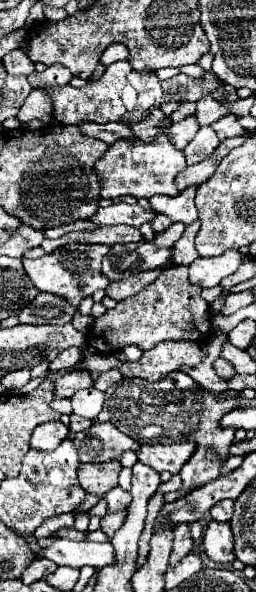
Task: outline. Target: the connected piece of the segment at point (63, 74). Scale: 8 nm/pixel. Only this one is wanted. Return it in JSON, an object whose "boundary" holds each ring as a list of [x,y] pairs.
{"boundary":[[[50,65],[50,67],[46,67],[46,71],[44,73],[32,73],[30,77],[28,77],[28,81],[30,81],[30,85],[32,87],[42,87],[42,89],[52,89],[52,87],[64,87],[64,85],[68,85],[70,83],[70,79],[72,79],[72,73],[64,67],[64,65]]]}

